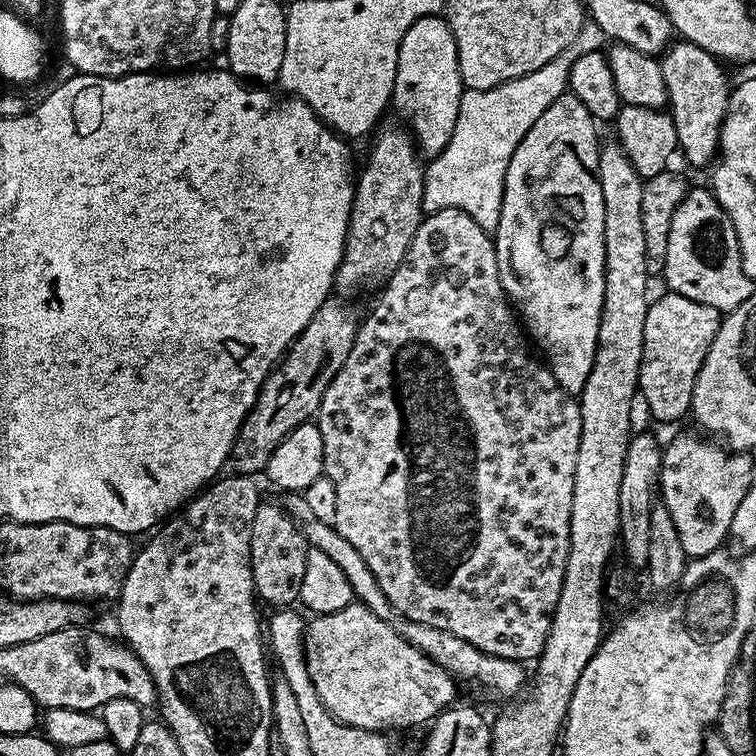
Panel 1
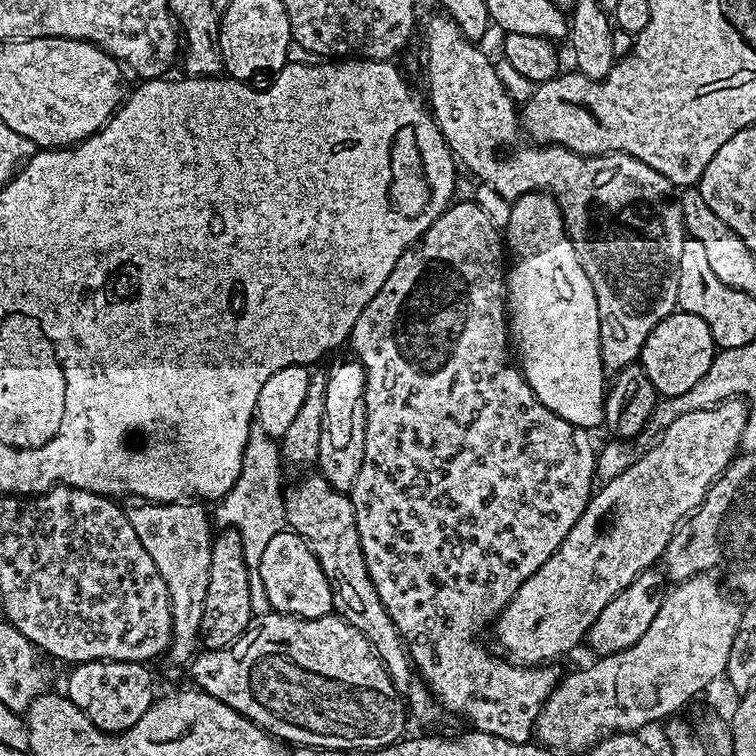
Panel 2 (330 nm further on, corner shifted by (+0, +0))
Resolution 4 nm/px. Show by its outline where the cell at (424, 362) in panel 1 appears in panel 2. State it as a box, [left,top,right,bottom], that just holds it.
[350,202,598,744]

